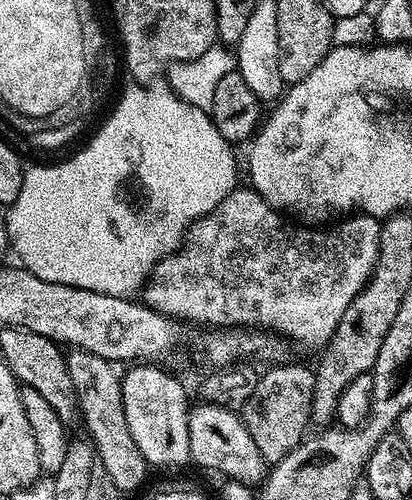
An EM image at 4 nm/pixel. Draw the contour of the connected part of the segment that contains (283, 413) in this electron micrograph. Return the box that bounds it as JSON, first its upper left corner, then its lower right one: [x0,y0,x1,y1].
[239,365,315,464]

